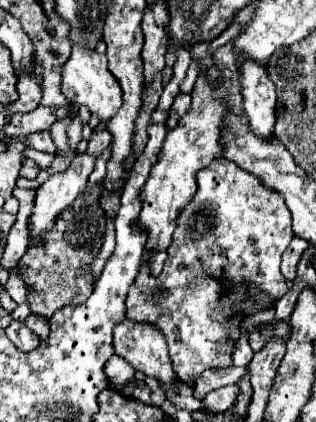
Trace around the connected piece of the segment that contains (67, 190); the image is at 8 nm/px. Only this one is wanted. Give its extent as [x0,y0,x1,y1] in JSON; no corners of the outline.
[31,153,95,239]

